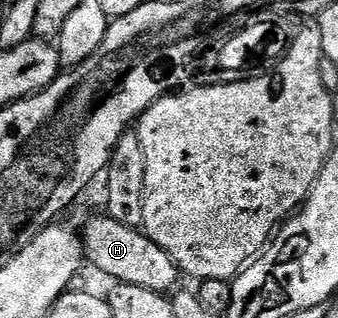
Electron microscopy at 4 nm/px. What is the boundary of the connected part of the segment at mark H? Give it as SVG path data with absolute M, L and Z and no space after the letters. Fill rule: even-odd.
M108 215L101 216L92 218L80 229L85 260L89 264L91 261L104 276L111 277L111 282L145 287L163 295L173 294L179 288L180 270L172 255L147 237L141 228L124 227L124 223L116 223L116 219Z

